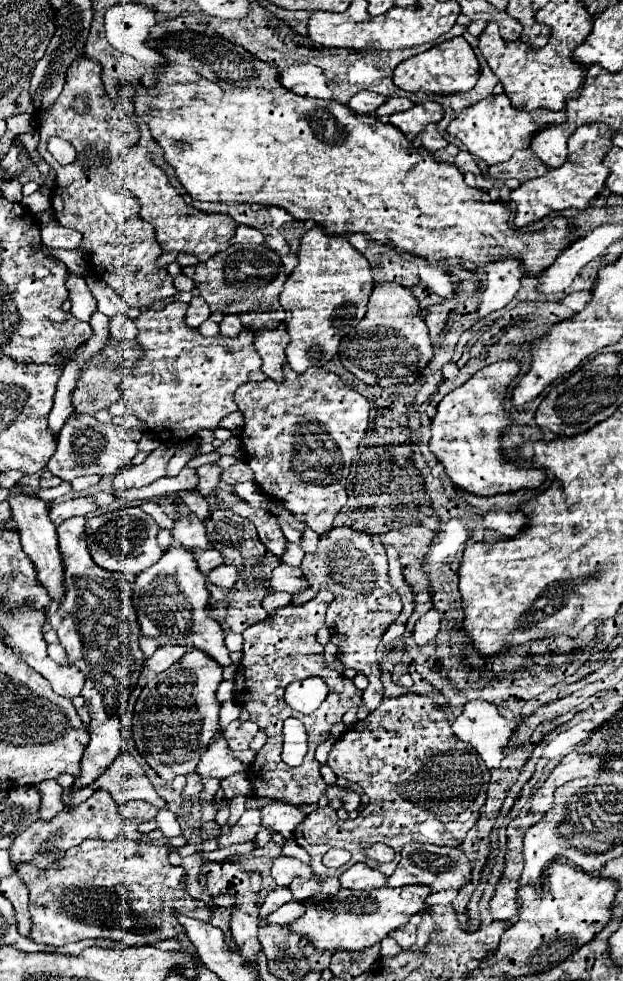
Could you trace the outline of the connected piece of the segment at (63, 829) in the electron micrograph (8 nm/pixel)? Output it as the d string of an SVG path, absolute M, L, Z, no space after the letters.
M96 790L86 802L80 802L76 808L66 808L58 812L52 820L38 818L24 834L18 834L12 842L12 848L8 852L12 854L12 862L28 862L44 850L44 844L56 842L56 850L68 850L76 844L80 844L86 838L102 838L102 840L116 840L122 836L122 816L118 810L116 800L108 790Z

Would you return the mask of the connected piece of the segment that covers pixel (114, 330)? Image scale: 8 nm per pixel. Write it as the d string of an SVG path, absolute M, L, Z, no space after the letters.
M114 316L110 318L110 338L120 342L130 342L138 334L134 322L128 316Z

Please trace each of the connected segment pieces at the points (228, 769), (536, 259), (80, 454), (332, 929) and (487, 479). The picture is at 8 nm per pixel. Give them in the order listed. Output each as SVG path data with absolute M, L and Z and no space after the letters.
M224 730L218 732L218 736L212 740L208 750L204 750L200 762L198 762L198 774L200 776L214 776L214 778L228 778L236 772L244 772L246 764L236 760L232 756L232 750L228 750L228 742L224 742Z
M184 30L184 32L176 32L176 34L168 34L164 38L152 40L152 46L164 58L164 64L158 66L158 74L154 78L156 82L152 86L142 86L142 84L138 86L138 90L132 96L134 108L136 108L138 118L142 118L148 124L148 128L152 132L152 138L164 150L164 160L174 168L176 178L180 180L184 190L194 200L204 200L204 202L258 202L258 204L266 204L266 206L280 206L280 208L288 210L296 220L314 220L328 234L342 234L342 232L374 234L374 236L380 236L382 244L390 244L390 246L402 248L406 252L412 252L416 256L422 256L422 258L438 264L444 270L448 270L448 264L444 260L450 260L450 264L460 266L460 268L462 268L464 262L472 262L472 264L482 268L484 264L488 264L496 258L512 256L512 258L520 258L520 262L524 262L528 274L538 274L538 272L546 270L556 260L556 256L572 242L572 236L566 234L566 228L570 228L570 222L562 216L552 218L546 228L536 230L536 232L516 230L506 220L506 204L504 202L492 202L486 192L466 186L466 182L462 178L462 172L454 164L436 162L430 156L428 150L416 148L392 124L382 124L380 120L376 120L376 130L374 130L372 128L374 116L352 114L352 110L348 110L348 106L338 104L336 100L304 98L304 96L292 94L290 90L284 90L284 86L280 86L280 68L258 60L254 54L250 54L240 44L234 44L234 42L230 42L230 40L226 40L218 34L198 34L198 32Z
M72 414L60 436L58 436L58 448L56 454L48 460L46 468L60 476L66 482L72 482L78 476L114 476L122 466L128 466L132 458L138 452L138 440L142 438L142 432L138 428L122 428L114 424L102 424L90 414Z
M420 884L404 886L404 888L376 888L370 892L364 890L348 890L340 888L334 896L328 898L308 898L302 900L306 912L302 918L294 920L286 928L308 938L308 942L318 950L362 950L372 946L388 936L390 930L408 924L410 916L422 912L426 908L426 896L430 894L428 888Z
M504 360L484 366L462 386L446 394L436 408L436 416L430 420L432 438L428 448L444 466L454 486L462 488L464 492L478 496L516 492L522 488L538 488L546 478L542 470L516 466L512 462L506 462L500 454L500 436L502 430L510 424L502 408L502 398L506 396L506 390L518 376L518 372L520 364L516 360Z

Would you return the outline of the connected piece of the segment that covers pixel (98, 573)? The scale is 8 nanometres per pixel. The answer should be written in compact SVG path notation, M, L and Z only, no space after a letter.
M78 516L64 520L58 526L58 546L64 560L66 596L62 598L54 616L48 618L68 654L70 664L76 666L86 678L82 696L92 718L88 724L90 744L82 758L82 774L76 778L72 788L82 788L94 782L118 756L122 746L120 716L124 712L124 702L132 694L144 666L142 650L138 648L140 628L132 608L130 584L122 574L100 570L100 566L92 562L84 540L84 524L86 518Z

